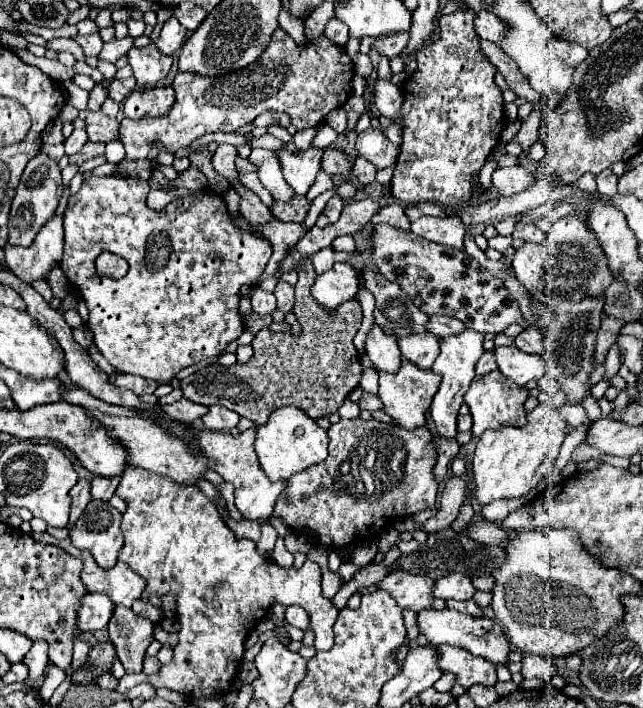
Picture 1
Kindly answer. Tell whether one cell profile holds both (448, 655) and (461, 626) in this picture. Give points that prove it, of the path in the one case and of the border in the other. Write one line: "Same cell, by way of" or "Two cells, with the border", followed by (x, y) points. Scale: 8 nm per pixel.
Two cells, with the border (436, 646), (447, 644), (467, 649), (467, 651), (471, 652), (473, 655), (485, 657), (485, 659), (493, 661), (493, 663), (496, 663), (498, 666)

